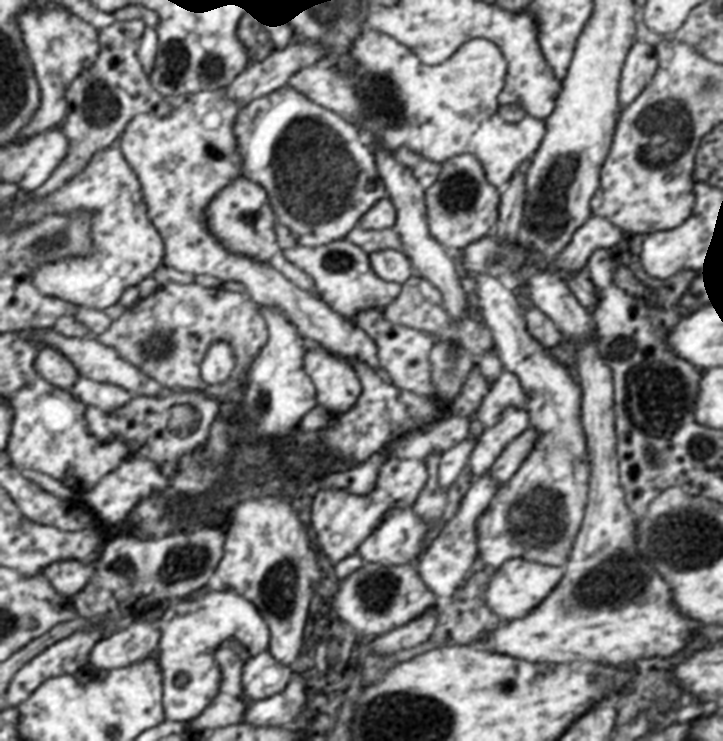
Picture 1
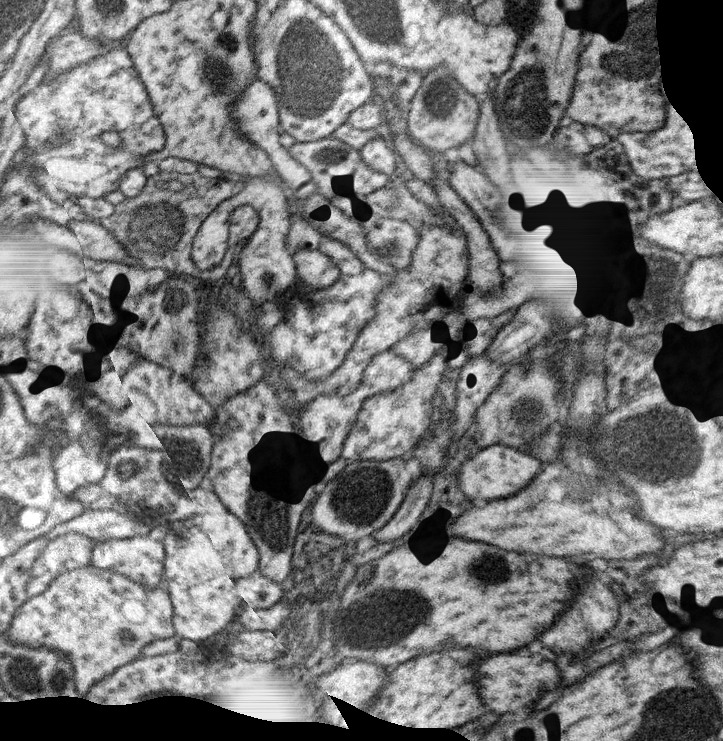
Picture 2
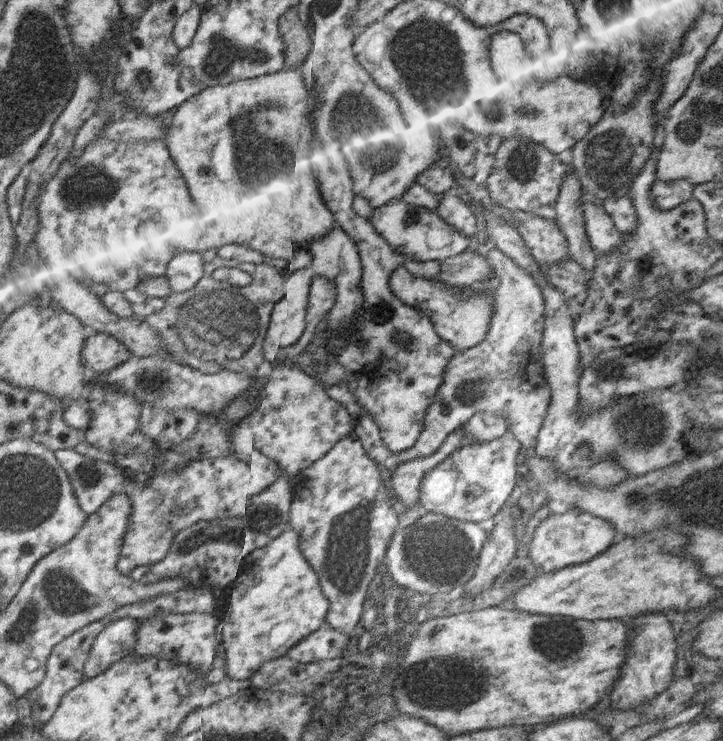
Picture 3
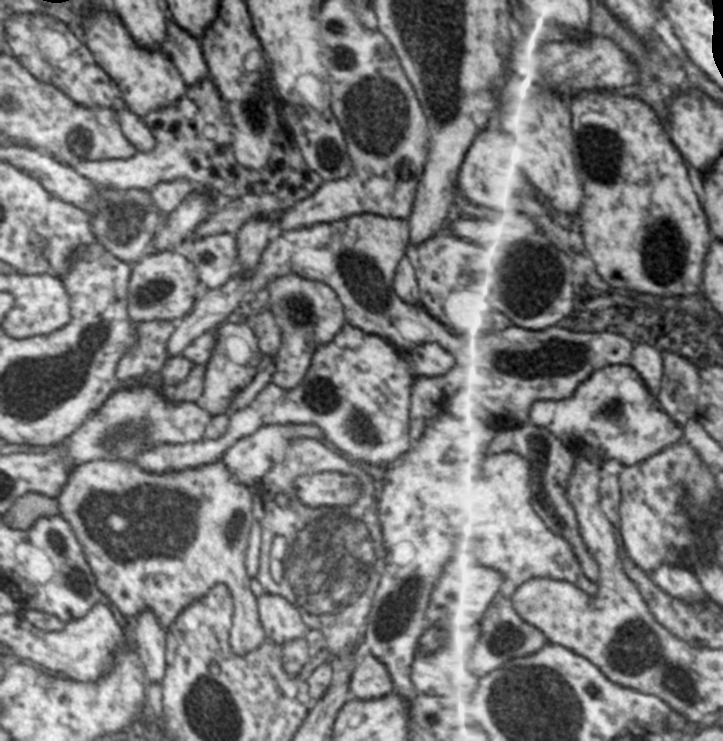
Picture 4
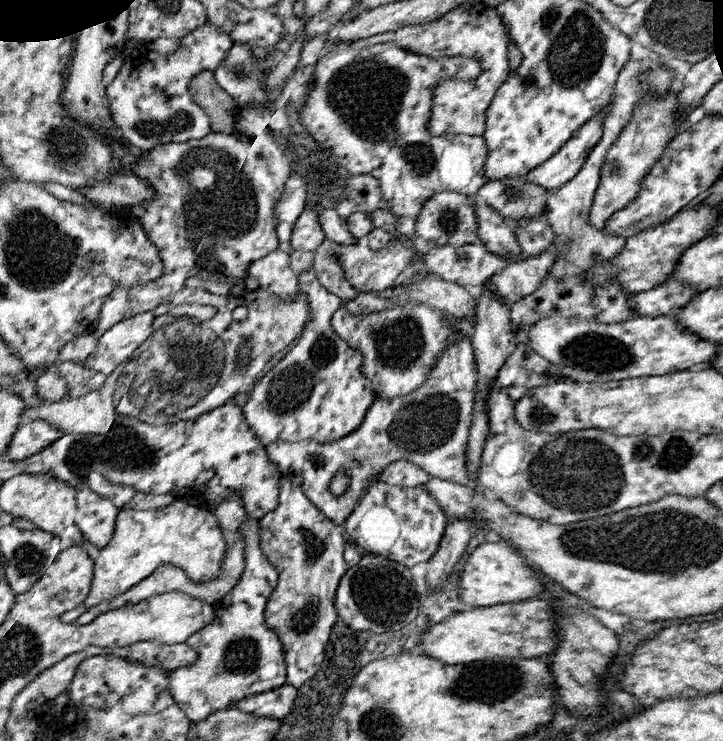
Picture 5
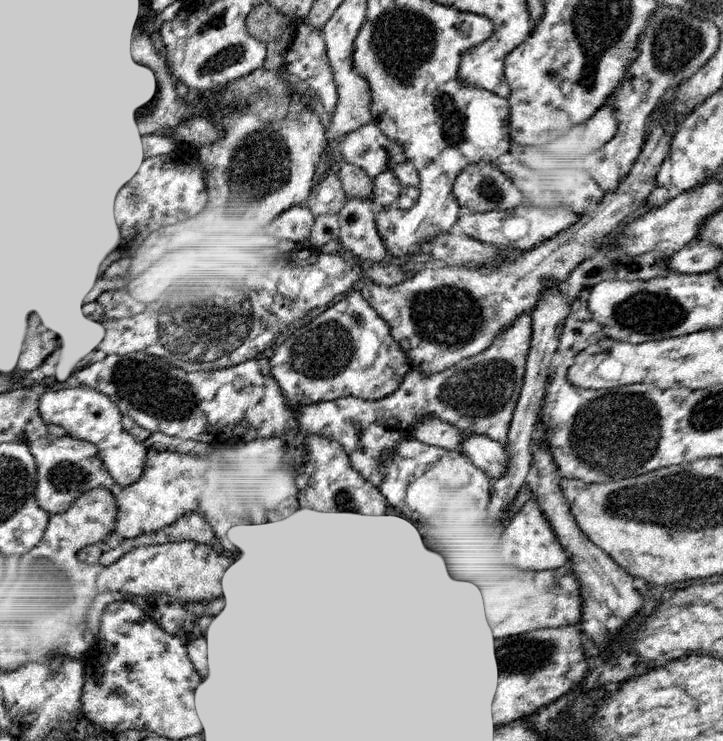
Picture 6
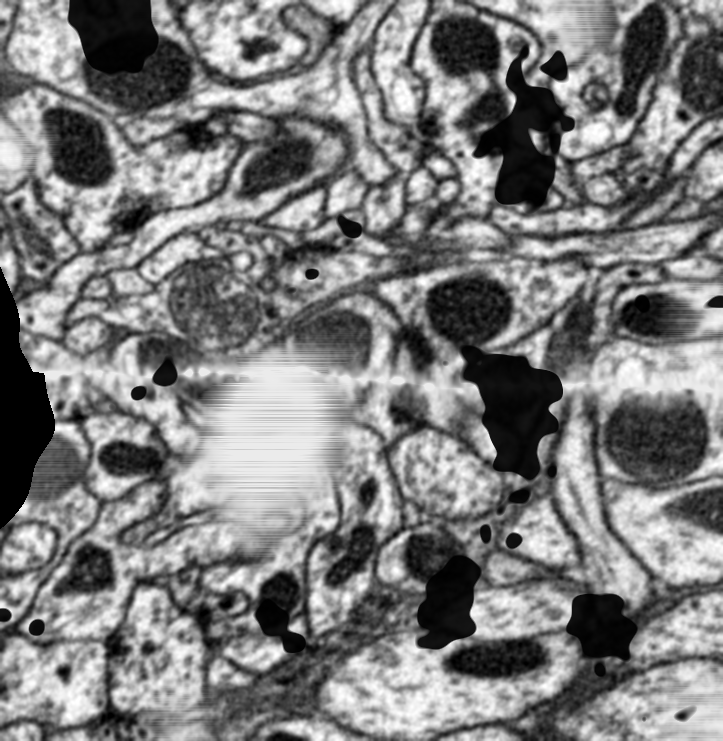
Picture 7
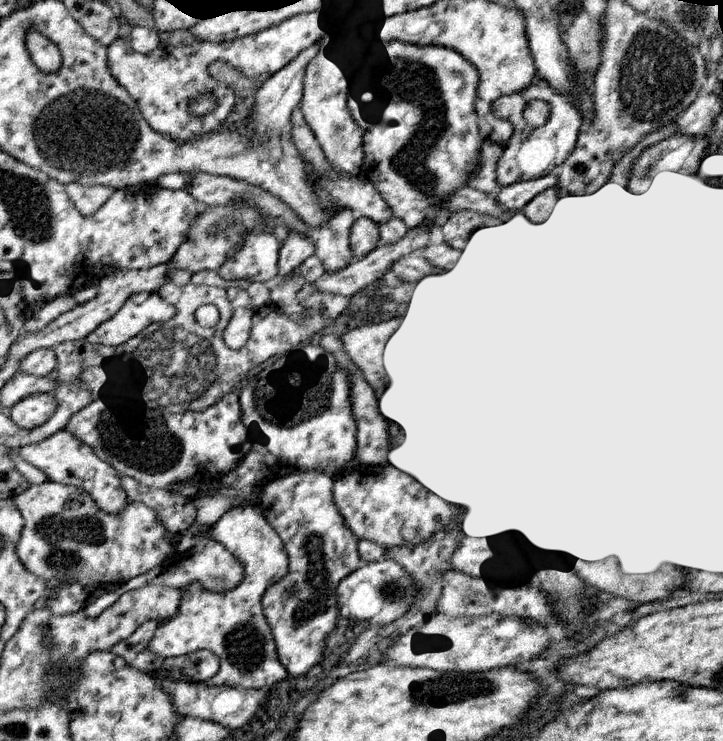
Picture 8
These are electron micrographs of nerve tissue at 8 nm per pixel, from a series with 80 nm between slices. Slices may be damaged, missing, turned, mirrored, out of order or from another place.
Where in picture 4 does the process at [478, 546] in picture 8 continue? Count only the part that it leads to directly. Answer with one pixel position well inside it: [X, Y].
[491, 175]

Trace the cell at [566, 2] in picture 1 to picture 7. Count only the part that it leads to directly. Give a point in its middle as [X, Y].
[601, 101]

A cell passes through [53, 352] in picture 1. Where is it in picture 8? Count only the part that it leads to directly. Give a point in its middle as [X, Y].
[33, 411]

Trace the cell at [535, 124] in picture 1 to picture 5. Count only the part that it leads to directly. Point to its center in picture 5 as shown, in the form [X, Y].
[369, 113]

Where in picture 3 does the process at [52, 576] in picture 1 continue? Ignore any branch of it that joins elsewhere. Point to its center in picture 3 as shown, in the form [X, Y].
[161, 504]

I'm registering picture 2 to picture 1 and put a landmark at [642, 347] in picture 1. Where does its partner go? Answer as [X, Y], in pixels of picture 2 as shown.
[639, 239]

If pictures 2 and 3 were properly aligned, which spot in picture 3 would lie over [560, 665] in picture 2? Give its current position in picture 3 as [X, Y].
[621, 733]

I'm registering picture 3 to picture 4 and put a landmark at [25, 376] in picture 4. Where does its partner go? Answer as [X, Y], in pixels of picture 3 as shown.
[443, 47]

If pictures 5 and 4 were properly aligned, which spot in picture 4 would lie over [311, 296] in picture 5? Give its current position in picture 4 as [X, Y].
[264, 416]

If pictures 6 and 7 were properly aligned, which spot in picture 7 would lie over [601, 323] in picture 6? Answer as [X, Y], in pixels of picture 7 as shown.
[621, 322]

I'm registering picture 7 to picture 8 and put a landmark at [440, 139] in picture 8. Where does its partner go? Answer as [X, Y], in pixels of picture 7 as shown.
[501, 106]

